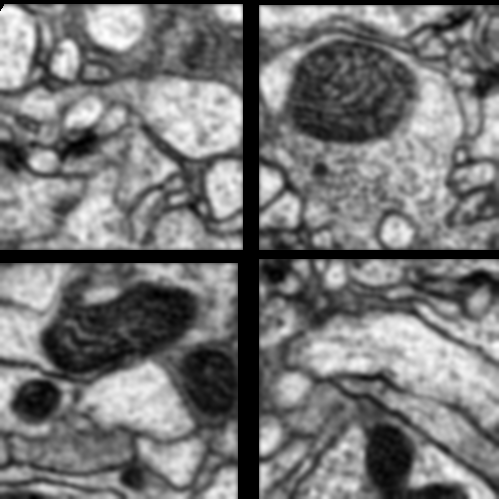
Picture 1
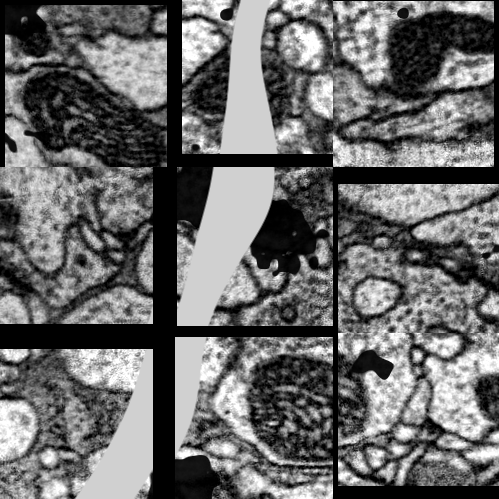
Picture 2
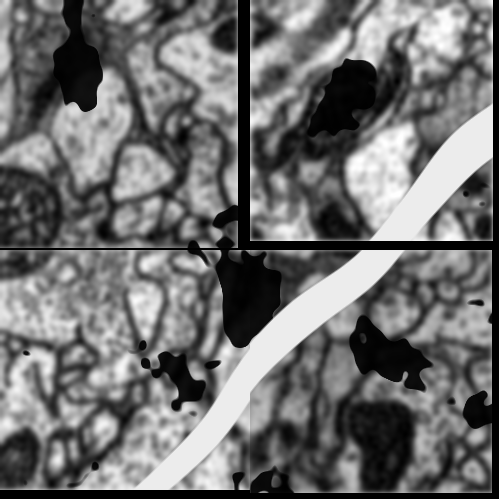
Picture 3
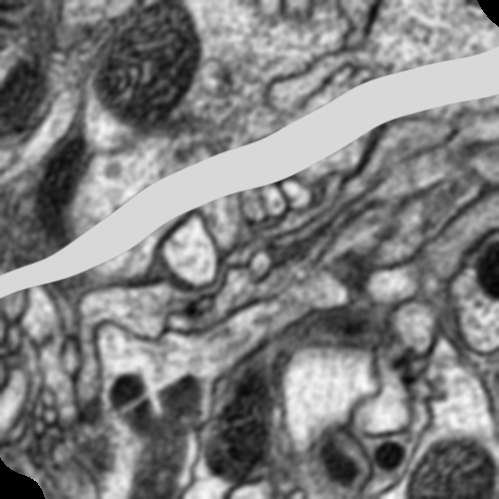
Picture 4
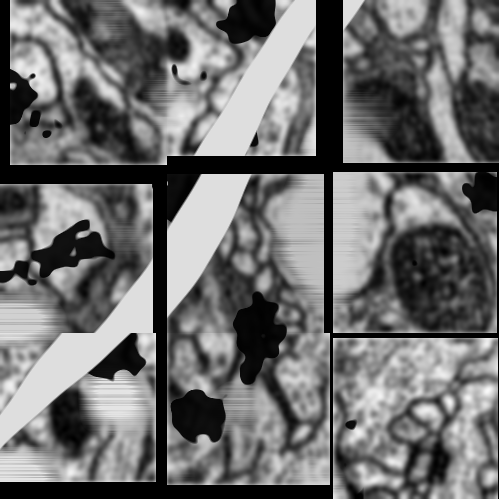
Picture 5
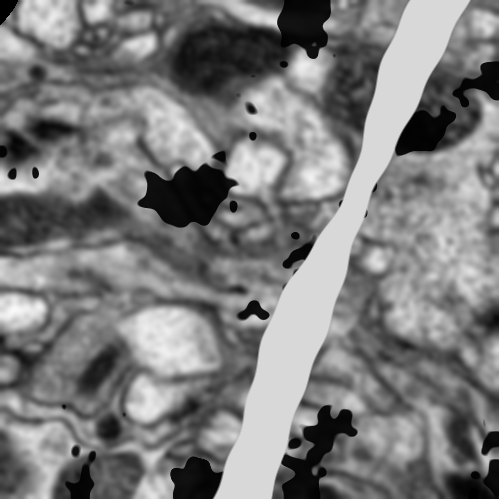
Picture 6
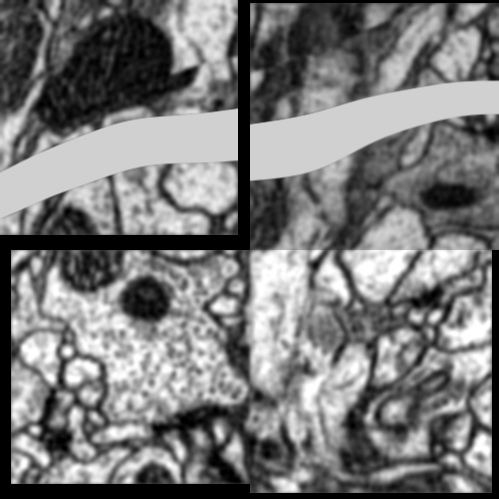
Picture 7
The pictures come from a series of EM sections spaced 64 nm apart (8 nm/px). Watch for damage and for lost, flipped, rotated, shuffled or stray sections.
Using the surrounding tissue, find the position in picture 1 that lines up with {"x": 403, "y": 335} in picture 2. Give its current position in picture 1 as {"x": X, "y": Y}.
{"x": 446, "y": 171}

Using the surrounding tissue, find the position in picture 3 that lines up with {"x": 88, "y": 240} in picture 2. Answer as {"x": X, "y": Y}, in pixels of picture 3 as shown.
{"x": 184, "y": 101}

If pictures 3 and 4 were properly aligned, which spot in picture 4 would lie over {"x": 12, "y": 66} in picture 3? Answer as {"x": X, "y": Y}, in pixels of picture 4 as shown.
{"x": 16, "y": 163}

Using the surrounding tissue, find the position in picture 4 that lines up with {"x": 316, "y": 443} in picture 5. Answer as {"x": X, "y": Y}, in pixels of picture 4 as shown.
{"x": 372, "y": 54}

